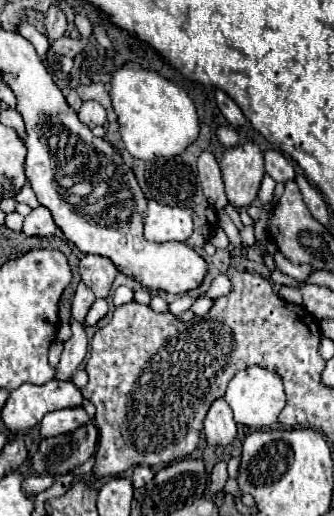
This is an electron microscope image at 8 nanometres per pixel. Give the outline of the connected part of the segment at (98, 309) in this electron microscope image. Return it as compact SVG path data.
M97 299L91 305L91 309L89 309L87 317L85 317L85 325L97 325L97 321L105 317L105 313L107 313L107 301L105 299Z

